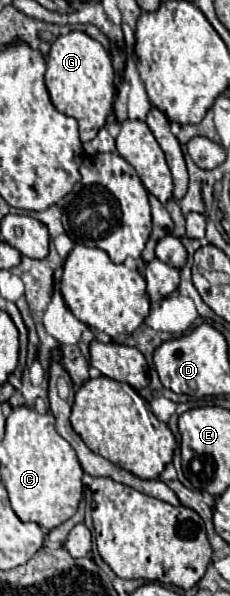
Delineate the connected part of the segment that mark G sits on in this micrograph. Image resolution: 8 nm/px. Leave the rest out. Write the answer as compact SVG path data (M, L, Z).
M70 31L52 43L46 57L46 87L54 107L78 121L82 143L96 137L96 133L104 127L108 113L112 111L112 97L116 91L114 77L116 71L108 51L86 33Z

